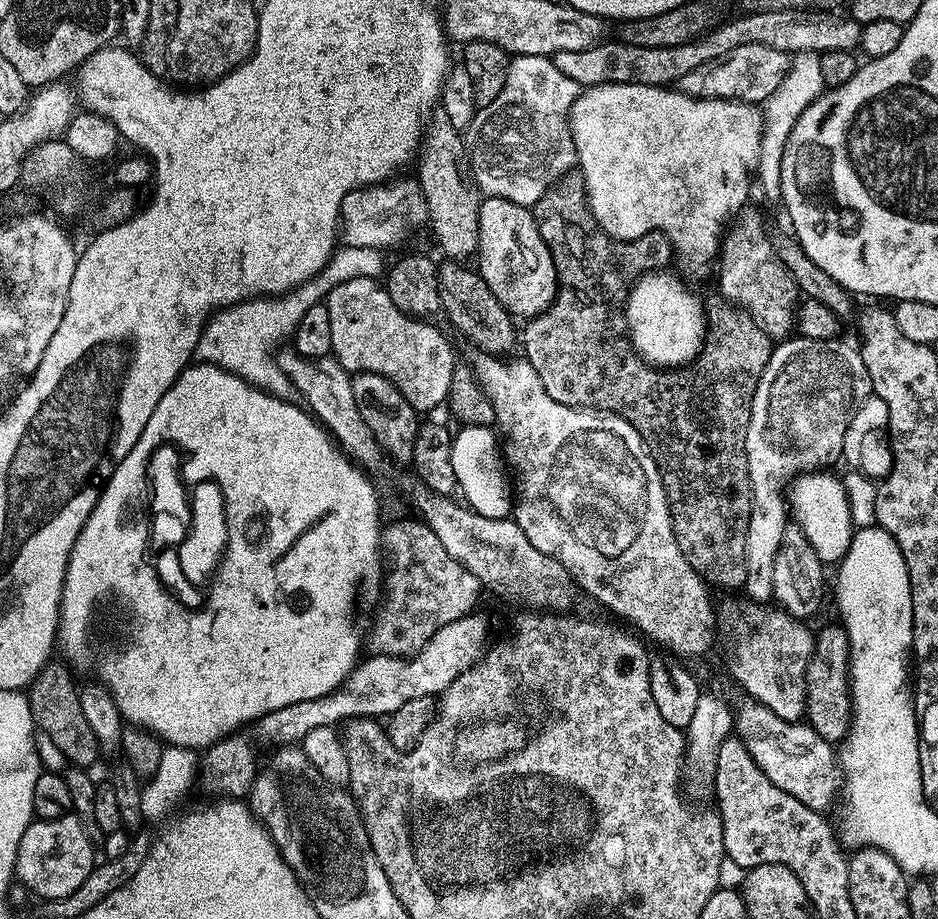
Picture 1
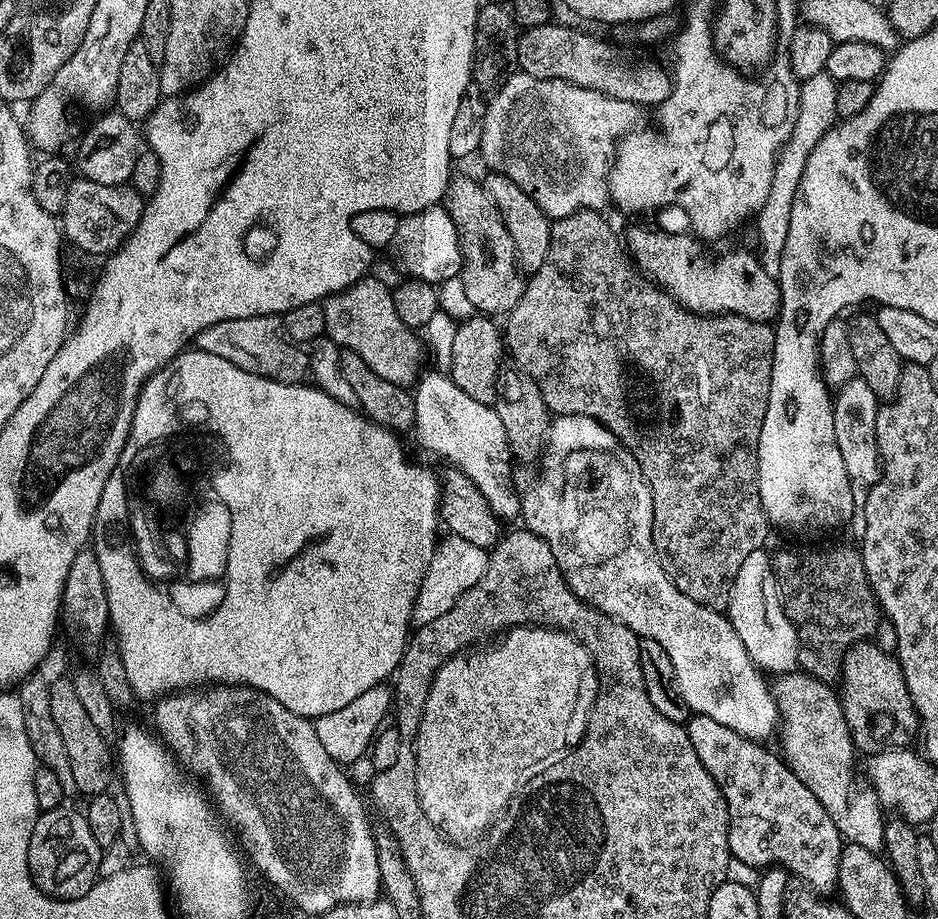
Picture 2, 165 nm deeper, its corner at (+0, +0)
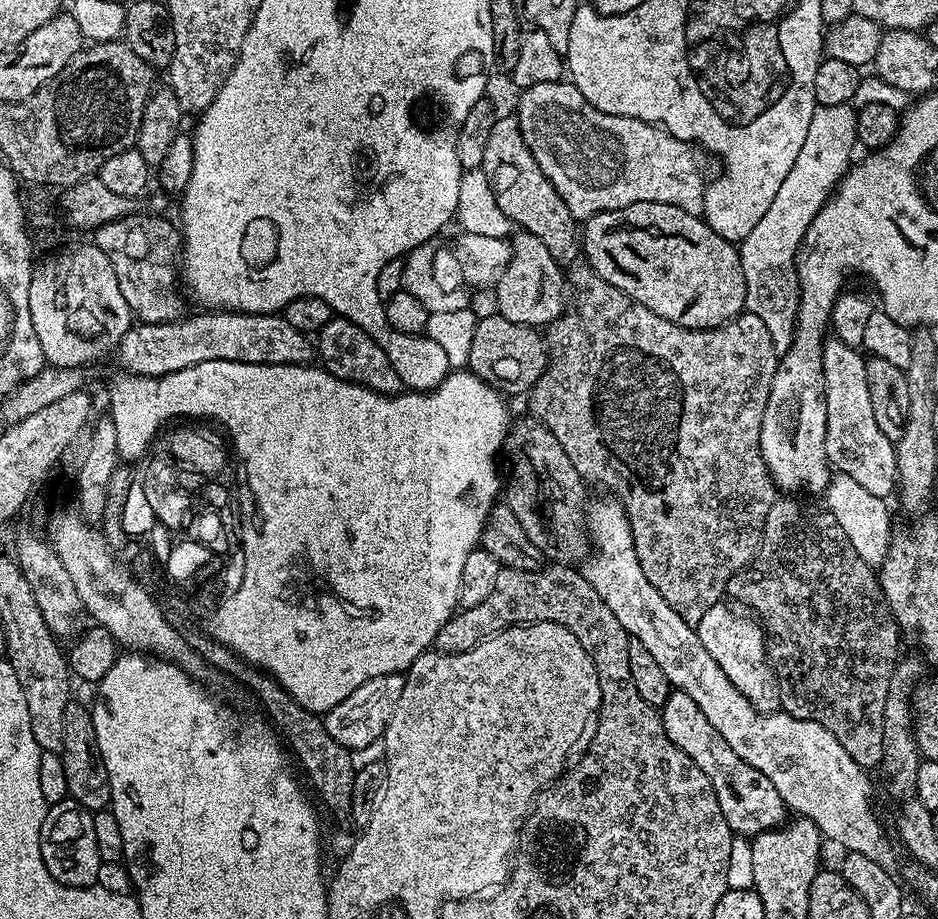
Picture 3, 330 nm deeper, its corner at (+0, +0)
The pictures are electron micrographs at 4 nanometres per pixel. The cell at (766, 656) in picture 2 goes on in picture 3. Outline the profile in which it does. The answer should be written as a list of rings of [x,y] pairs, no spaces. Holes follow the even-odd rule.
[[[721,602],[710,606],[706,614],[694,626],[702,646],[706,646],[706,654],[722,666],[722,674],[730,678],[730,682],[743,694],[759,712],[771,714],[781,711],[780,684],[776,680],[776,671],[768,663],[768,646],[764,638],[764,630],[751,615],[743,611],[735,612]]]

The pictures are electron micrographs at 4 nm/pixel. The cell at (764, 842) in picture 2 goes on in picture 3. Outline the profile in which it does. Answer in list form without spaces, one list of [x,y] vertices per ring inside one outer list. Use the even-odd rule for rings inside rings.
[[[673,690],[660,712],[660,721],[670,742],[682,749],[700,767],[702,774],[710,778],[718,806],[722,806],[722,814],[733,834],[740,838],[753,838],[760,832],[779,828],[785,823],[786,805],[782,794],[774,790],[774,782],[770,782],[762,770],[754,770],[750,762],[738,758],[738,754],[726,746],[726,738],[722,738],[722,734],[710,726],[710,718],[698,710],[690,694]]]

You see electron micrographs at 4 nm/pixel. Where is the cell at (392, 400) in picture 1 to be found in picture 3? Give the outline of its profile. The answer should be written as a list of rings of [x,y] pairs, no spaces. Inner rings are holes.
[[[336,316],[318,333],[314,340],[314,352],[318,357],[319,363],[324,371],[328,372],[334,378],[345,380],[351,384],[357,384],[363,388],[374,390],[383,396],[398,396],[405,391],[402,378],[398,378],[394,366],[390,366],[390,358],[362,326],[354,326],[344,316]]]

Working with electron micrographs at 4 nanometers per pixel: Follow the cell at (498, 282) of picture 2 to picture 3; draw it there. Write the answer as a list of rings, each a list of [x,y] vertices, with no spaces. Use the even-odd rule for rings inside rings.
[[[517,231],[510,243],[512,257],[494,286],[499,315],[510,318],[510,322],[529,324],[535,329],[553,324],[566,311],[566,272],[563,267],[560,269],[561,261],[529,232]]]

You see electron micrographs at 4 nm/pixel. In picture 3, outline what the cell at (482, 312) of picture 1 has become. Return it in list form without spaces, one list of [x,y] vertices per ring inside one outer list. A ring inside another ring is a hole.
[[[531,414],[525,417],[517,424],[515,421],[508,430],[506,460],[508,456],[512,473],[506,476],[506,503],[545,561],[579,565],[590,555],[584,500],[586,481],[574,470],[574,462],[566,458],[566,450],[562,450],[558,438],[550,434],[548,427]]]

